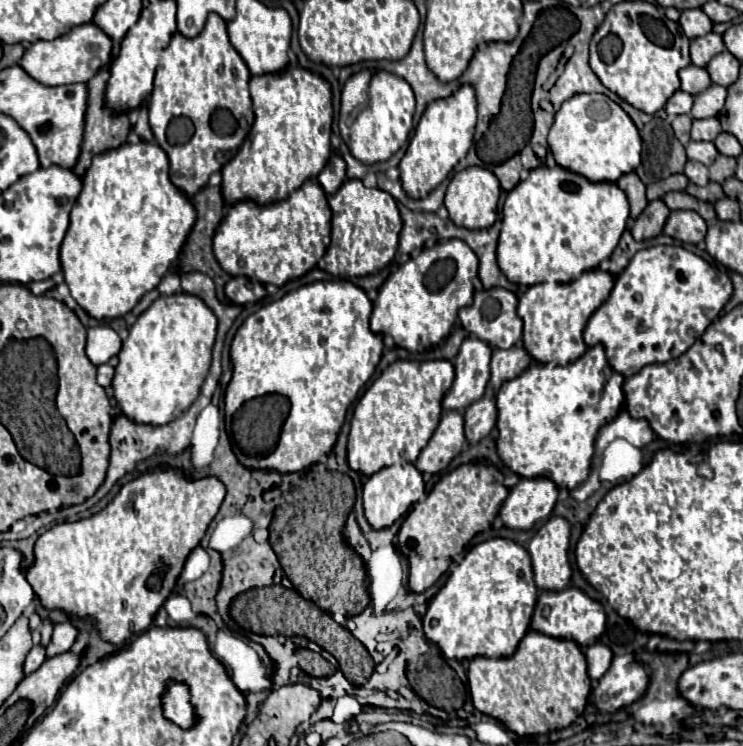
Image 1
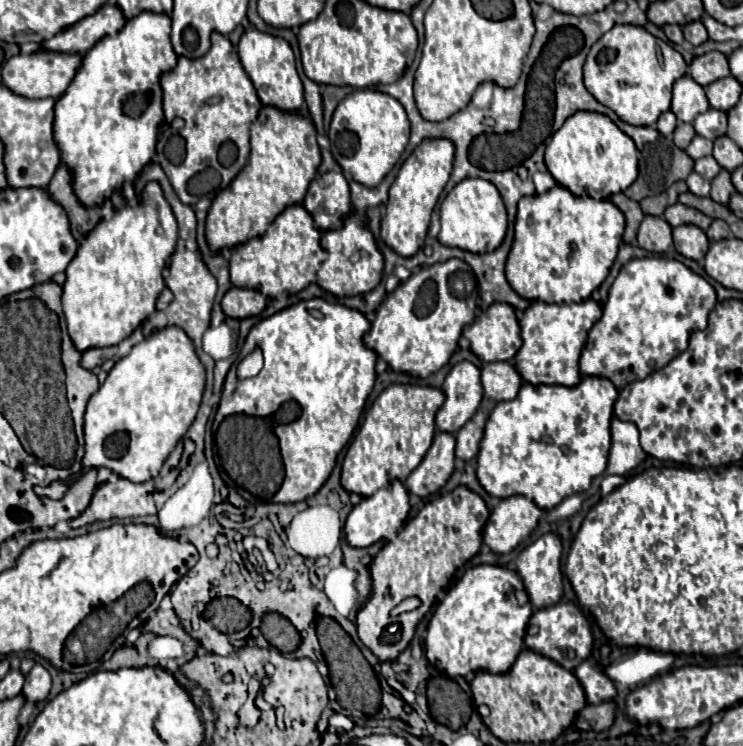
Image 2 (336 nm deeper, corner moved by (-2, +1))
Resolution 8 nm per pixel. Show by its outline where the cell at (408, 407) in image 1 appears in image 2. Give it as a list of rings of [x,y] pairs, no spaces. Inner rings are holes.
[[[390,384],[368,408],[358,434],[346,450],[342,464],[342,486],[352,497],[352,508],[394,480],[406,480],[428,452],[436,426],[434,416],[444,404],[444,392],[434,386]]]

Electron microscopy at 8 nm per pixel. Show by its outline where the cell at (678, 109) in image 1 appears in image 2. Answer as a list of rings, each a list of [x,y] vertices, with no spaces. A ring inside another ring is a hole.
[[[668,110],[668,112],[664,112],[664,114],[658,118],[658,126],[656,126],[656,128],[658,128],[658,132],[660,132],[662,136],[668,136],[668,134],[674,132],[676,124],[678,124],[678,120],[676,120],[674,112]]]

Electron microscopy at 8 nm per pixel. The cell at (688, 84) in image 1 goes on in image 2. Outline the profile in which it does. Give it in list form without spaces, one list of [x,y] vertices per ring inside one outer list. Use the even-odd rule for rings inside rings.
[[[682,76],[674,84],[672,92],[672,112],[676,112],[676,118],[680,122],[692,122],[700,112],[706,112],[710,108],[706,90],[694,82],[690,76]]]

